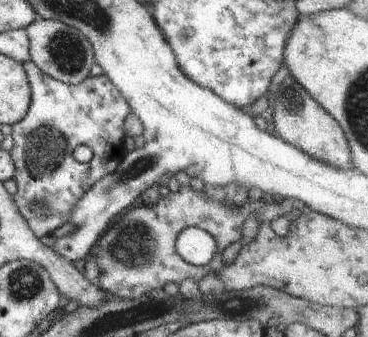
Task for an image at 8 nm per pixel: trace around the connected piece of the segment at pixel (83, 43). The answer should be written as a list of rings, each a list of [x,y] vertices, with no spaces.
[[[37,19],[25,30],[30,39],[30,60],[43,74],[66,84],[78,84],[90,76],[94,51],[91,42],[78,29],[57,20]]]

